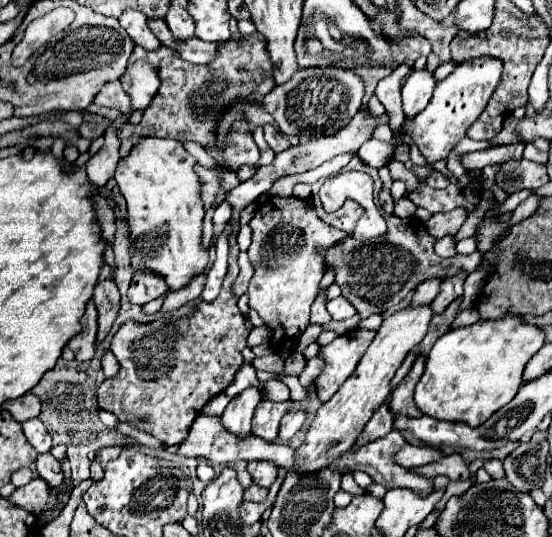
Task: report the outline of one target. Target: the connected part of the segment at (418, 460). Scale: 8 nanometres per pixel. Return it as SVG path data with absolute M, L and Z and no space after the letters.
M404 445L394 461L404 467L404 469L412 469L412 467L420 467L420 465L426 465L426 463L432 463L432 461L438 461L442 459L442 455L438 455L438 451L430 449L430 447L410 447L410 445Z

